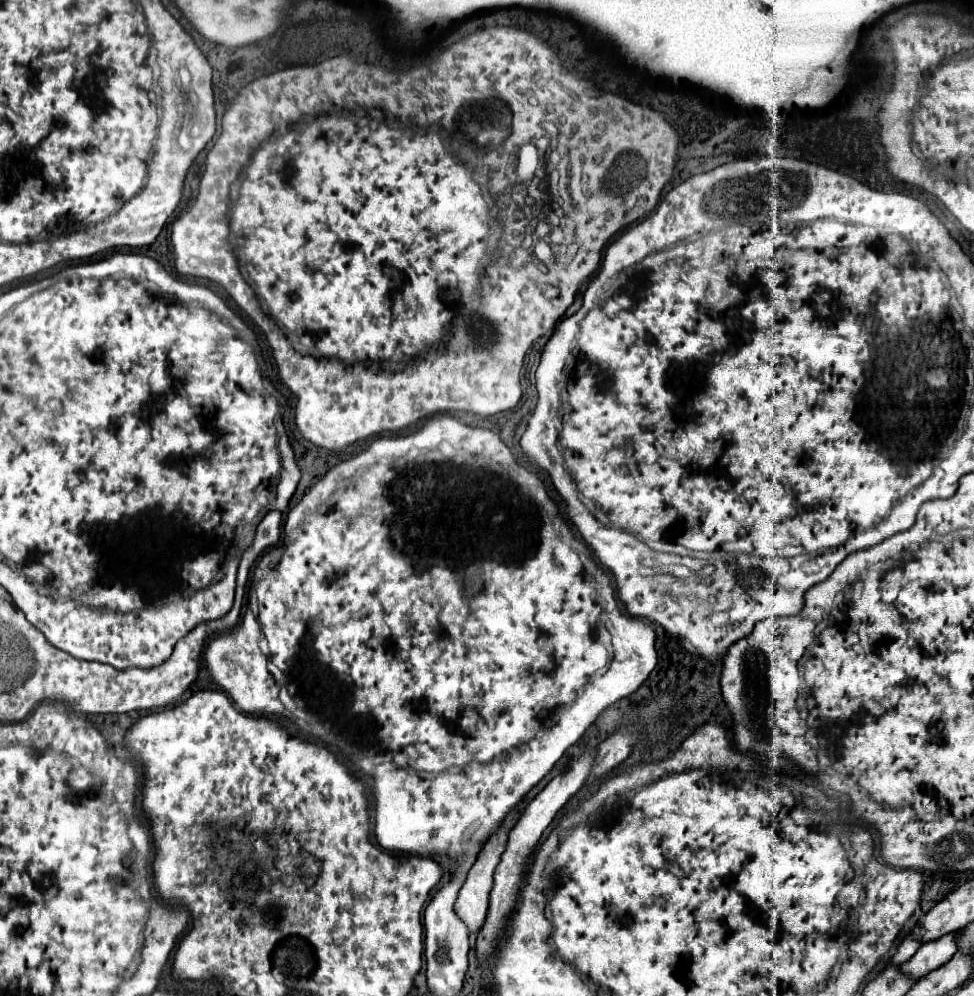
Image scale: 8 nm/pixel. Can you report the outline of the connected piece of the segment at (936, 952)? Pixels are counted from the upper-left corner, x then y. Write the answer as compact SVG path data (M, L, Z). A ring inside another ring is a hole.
M948 934L948 936L942 936L936 942L924 944L908 962L904 962L900 966L900 972L914 978L914 980L920 980L928 972L944 966L956 954L954 936L956 934Z

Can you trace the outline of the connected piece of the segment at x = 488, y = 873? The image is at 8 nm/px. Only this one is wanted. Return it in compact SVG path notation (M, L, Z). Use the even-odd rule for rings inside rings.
M498 830L486 842L482 852L478 854L476 866L472 866L472 874L468 874L468 882L464 882L456 898L456 916L468 926L470 932L478 932L484 924L494 870L506 848L506 840L508 840L508 830ZM496 838L500 846L496 846Z

